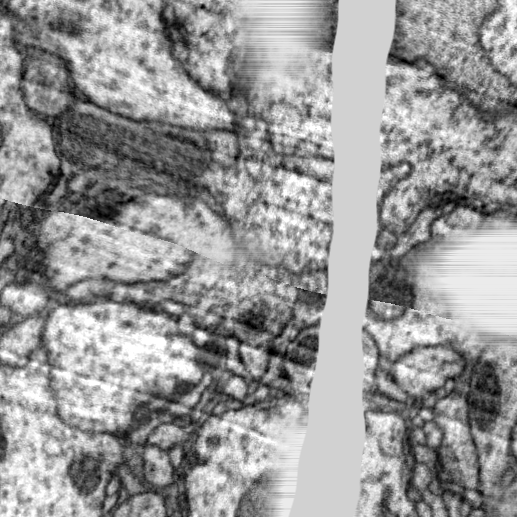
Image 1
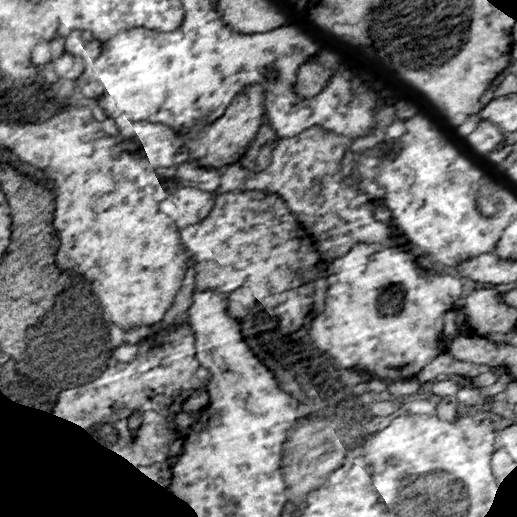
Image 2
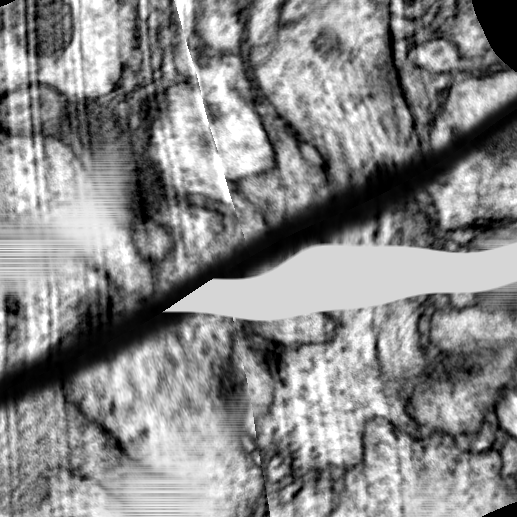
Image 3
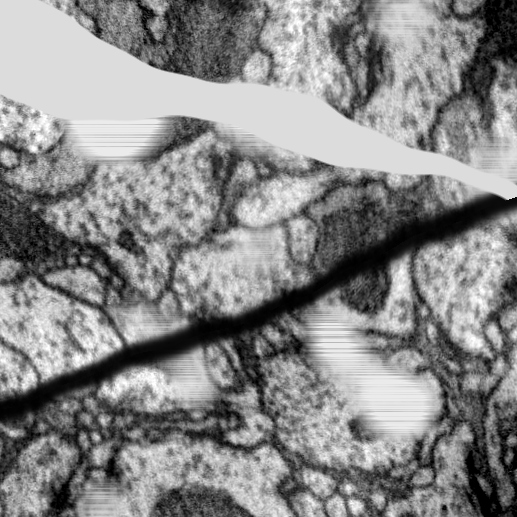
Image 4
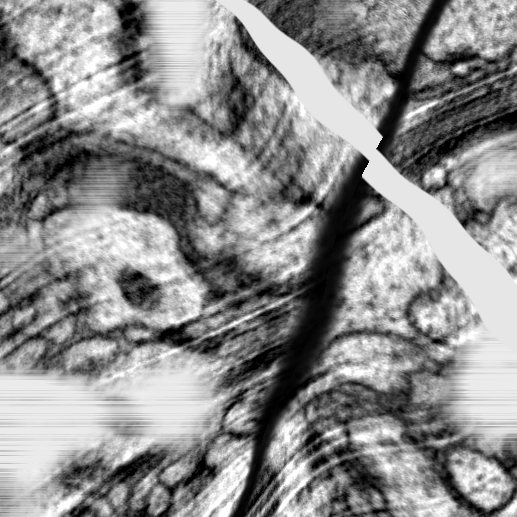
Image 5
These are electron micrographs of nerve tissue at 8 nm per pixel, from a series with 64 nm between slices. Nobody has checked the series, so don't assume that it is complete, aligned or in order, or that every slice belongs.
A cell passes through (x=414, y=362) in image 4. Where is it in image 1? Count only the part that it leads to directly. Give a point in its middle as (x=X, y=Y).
(x=16, y=342)

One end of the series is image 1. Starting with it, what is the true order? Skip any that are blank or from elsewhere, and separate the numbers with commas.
1, 3, 2, 5, 4

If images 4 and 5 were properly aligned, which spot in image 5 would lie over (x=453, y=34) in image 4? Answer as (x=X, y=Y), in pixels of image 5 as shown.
(x=34, y=12)

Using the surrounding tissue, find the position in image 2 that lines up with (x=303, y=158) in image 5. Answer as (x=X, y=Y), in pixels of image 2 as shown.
(x=152, y=265)

